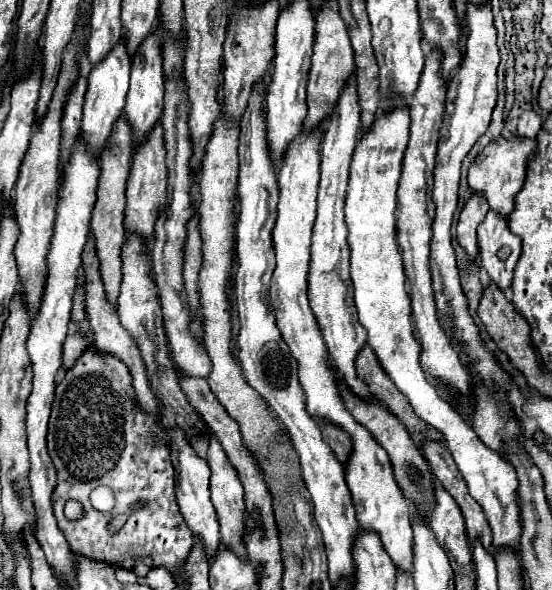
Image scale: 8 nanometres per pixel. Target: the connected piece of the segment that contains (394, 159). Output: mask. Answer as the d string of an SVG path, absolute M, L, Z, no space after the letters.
M408 104L400 108L400 112L392 112L392 116L380 116L376 124L372 124L372 132L368 136L362 136L354 158L350 166L350 184L348 184L348 194L346 194L346 226L348 226L348 246L350 246L350 278L354 284L354 298L356 298L356 310L358 310L358 320L370 334L370 348L378 356L378 362L382 364L384 372L392 378L392 382L400 388L400 392L410 400L414 412L432 428L442 432L446 448L452 452L454 462L458 470L462 472L470 496L484 508L490 528L494 532L492 546L494 550L504 550L510 548L516 554L520 554L520 534L522 534L522 520L520 520L520 500L518 500L518 476L512 464L502 460L494 450L488 450L486 444L478 438L474 428L444 400L440 390L428 382L420 368L420 344L414 336L414 326L412 326L412 312L410 312L410 296L406 292L406 276L402 268L402 256L398 252L396 244L396 188L400 180L400 164L402 164L402 154L408 142Z

